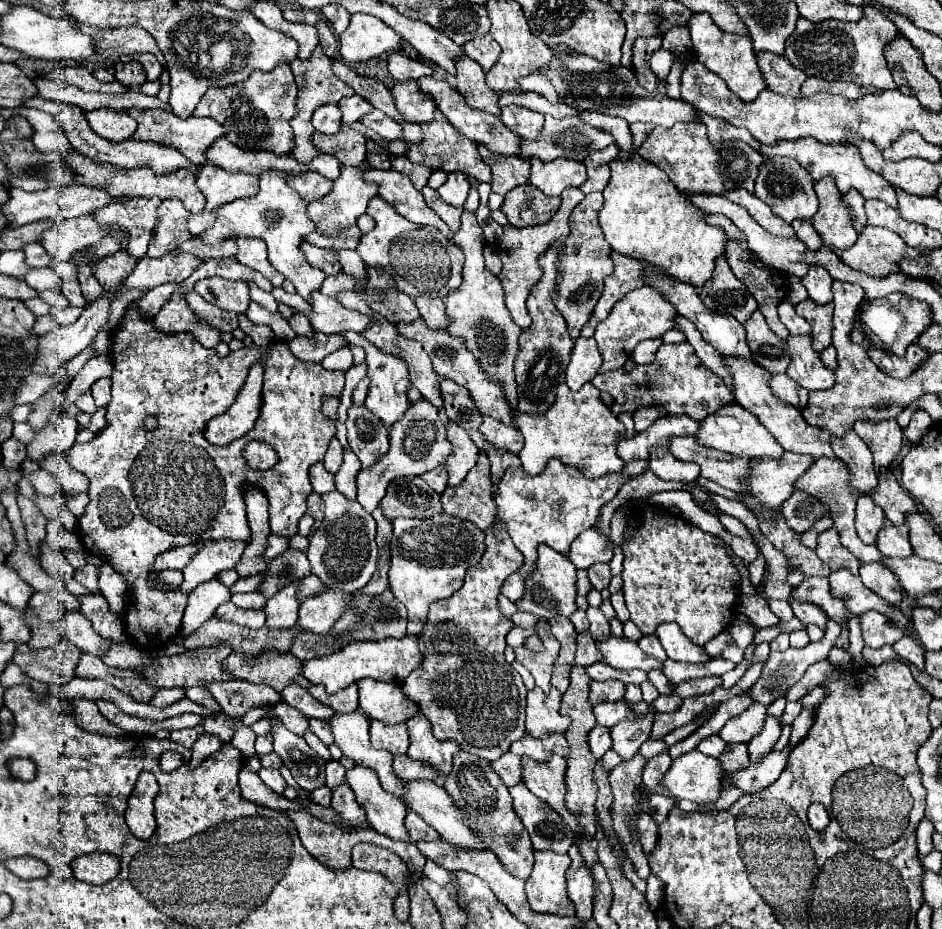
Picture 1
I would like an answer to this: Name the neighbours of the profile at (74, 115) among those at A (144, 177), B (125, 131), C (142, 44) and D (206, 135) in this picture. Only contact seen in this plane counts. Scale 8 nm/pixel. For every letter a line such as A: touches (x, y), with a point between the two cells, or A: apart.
A: touches (129, 168)
B: touches (101, 135)
C: apart
D: touches (164, 145)

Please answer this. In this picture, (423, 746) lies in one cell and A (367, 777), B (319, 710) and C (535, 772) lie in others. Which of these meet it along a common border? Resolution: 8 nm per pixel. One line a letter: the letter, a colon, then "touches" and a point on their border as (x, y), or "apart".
A: apart
B: apart
C: apart

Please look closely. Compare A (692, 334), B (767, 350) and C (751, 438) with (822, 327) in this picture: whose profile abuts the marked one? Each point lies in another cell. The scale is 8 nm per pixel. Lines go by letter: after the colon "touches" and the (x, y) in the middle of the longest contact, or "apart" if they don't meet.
A: apart
B: apart
C: apart

